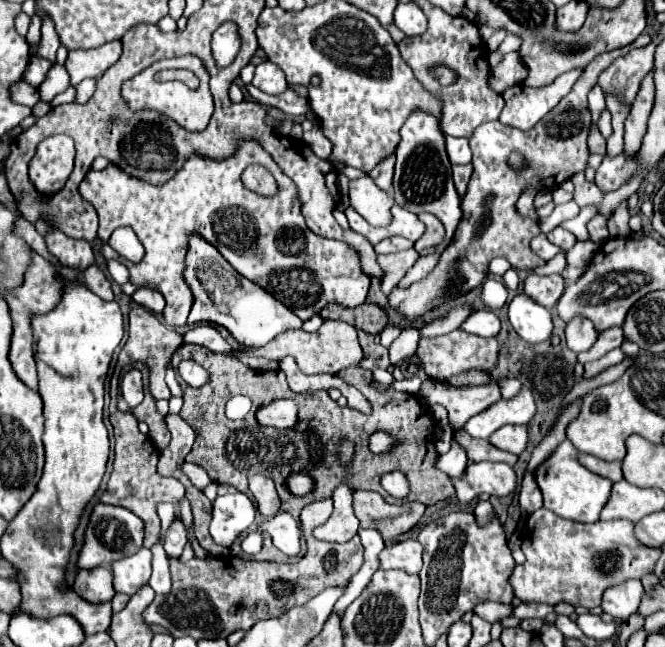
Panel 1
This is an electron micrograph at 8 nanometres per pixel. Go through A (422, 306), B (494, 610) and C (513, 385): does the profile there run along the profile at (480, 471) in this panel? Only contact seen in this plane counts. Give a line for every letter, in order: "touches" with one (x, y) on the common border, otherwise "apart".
A: apart
B: apart
C: apart

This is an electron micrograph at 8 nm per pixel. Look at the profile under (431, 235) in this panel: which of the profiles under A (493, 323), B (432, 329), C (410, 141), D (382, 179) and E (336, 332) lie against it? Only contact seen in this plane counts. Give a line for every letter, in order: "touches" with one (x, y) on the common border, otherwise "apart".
A: apart
B: apart
C: touches (442, 224)
D: apart
E: apart

